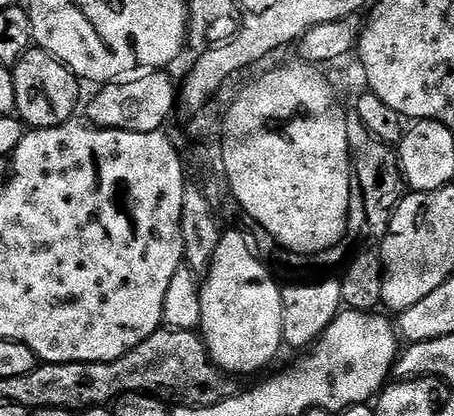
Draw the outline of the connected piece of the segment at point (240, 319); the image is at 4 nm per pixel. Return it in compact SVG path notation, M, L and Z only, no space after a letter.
M240 229L225 230L218 241L218 249L214 249L214 261L207 275L203 276L200 289L202 301L202 317L198 328L199 334L208 346L210 357L229 376L252 375L263 367L268 367L276 359L280 347L285 346L282 333L282 290L281 284L272 280L265 264L254 250L249 236Z

